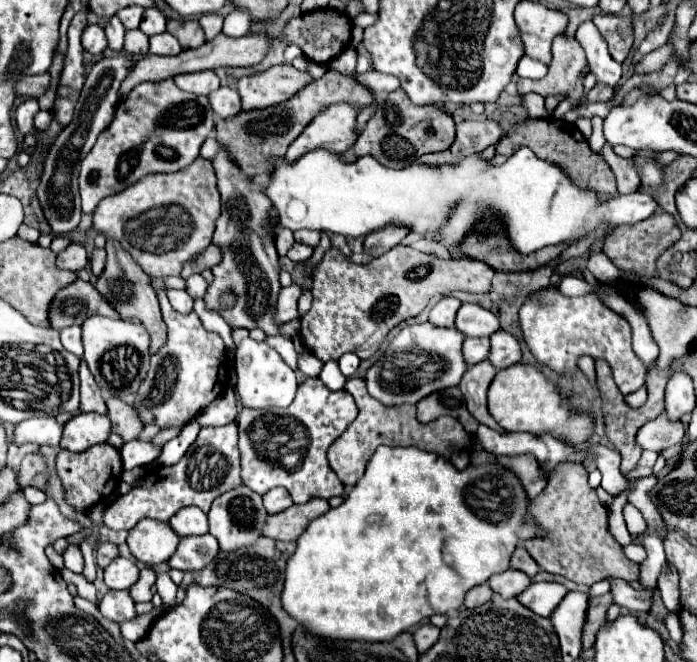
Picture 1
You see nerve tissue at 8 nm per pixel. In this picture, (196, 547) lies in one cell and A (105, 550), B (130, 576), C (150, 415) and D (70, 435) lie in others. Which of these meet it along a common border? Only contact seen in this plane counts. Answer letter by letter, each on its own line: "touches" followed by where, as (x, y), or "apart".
A: apart
B: apart
C: apart
D: apart

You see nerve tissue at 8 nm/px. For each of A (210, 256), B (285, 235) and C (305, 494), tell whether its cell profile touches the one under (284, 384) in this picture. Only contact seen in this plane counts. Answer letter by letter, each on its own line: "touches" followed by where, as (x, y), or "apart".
A: apart
B: apart
C: touches (275, 406)

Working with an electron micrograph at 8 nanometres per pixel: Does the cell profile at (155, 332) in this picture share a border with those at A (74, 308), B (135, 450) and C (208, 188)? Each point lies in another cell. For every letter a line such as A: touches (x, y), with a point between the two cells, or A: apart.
A: touches (108, 301)
B: apart
C: touches (130, 255)

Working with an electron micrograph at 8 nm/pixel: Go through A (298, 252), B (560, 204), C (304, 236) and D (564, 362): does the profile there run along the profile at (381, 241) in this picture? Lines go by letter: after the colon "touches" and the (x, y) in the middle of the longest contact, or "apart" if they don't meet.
A: apart
B: touches (388, 226)
C: apart
D: apart

